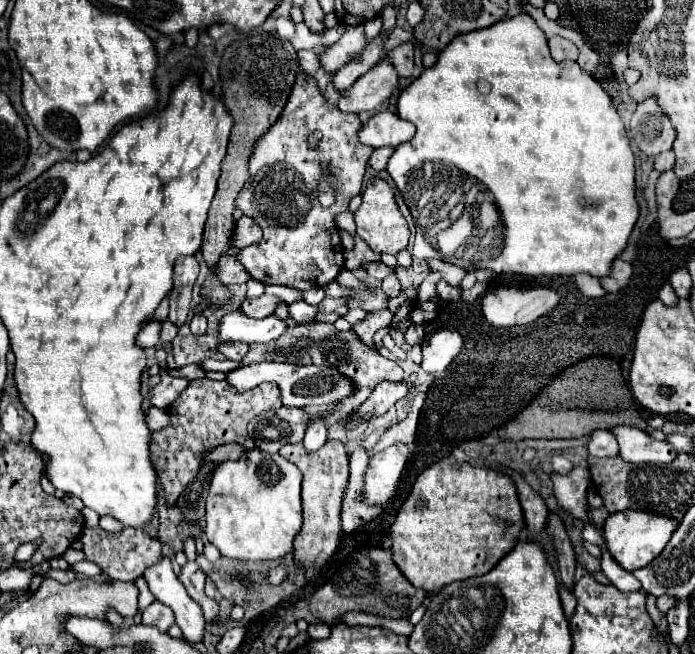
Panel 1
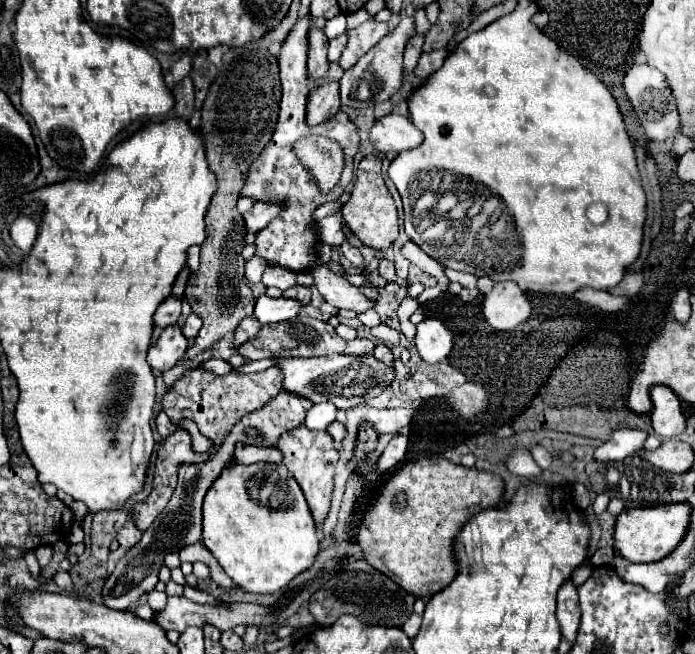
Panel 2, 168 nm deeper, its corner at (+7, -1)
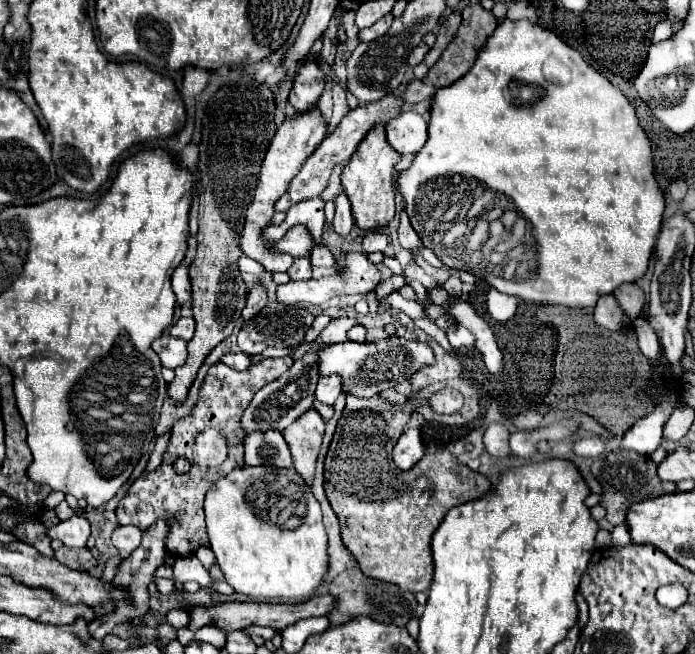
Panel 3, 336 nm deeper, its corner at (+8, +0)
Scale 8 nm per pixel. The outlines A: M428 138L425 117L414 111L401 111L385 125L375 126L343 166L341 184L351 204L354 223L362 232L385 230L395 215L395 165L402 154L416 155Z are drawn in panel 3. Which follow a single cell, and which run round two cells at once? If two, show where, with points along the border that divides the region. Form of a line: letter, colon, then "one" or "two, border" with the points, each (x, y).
A: two, border (385, 125), (385, 139), (400, 155)

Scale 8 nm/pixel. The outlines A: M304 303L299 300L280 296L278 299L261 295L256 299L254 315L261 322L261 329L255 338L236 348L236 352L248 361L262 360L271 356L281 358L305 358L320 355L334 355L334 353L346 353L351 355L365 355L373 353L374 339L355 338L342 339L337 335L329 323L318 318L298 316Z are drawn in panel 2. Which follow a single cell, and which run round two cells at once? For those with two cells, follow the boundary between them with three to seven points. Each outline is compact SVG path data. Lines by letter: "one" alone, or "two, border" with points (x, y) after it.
A: two, border (297, 316), (279, 322), (261, 326)

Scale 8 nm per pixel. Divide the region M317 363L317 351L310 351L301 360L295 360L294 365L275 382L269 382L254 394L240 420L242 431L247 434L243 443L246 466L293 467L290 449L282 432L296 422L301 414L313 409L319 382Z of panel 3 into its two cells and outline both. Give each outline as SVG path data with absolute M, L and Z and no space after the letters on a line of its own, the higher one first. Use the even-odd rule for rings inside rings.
M310 351L301 360L295 360L294 365L275 382L269 382L266 386L260 388L241 416L240 426L242 431L247 435L251 432L264 432L266 430L283 432L290 424L296 422L301 414L313 409L315 391L317 382L319 382L317 363L317 351Z
M279 430L251 432L243 443L246 466L293 467L288 443Z

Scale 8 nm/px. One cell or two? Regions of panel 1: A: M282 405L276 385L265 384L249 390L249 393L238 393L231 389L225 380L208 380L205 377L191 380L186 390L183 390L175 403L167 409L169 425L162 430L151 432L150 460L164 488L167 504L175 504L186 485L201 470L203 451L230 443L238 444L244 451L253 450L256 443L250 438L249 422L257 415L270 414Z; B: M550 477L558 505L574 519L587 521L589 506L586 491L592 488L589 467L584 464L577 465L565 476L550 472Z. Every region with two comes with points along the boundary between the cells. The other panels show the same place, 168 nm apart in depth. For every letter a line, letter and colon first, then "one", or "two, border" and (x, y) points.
A: one
B: one

